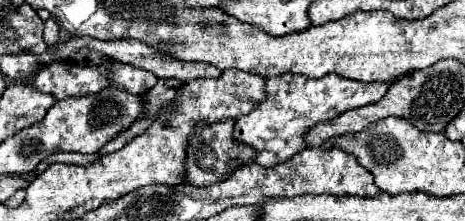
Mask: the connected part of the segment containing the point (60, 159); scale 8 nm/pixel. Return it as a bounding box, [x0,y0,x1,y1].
[35,153,100,173]

